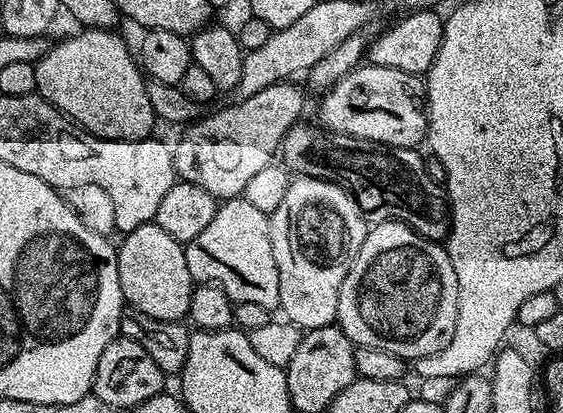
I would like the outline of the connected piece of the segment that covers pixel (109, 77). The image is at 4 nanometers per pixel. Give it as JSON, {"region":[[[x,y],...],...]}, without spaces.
{"region":[[[86,28],[74,37],[54,44],[36,62],[37,93],[50,101],[70,121],[81,126],[86,133],[106,137],[108,141],[143,141],[150,136],[155,118],[148,98],[147,78],[138,62],[129,54],[123,38],[117,31]]]}

